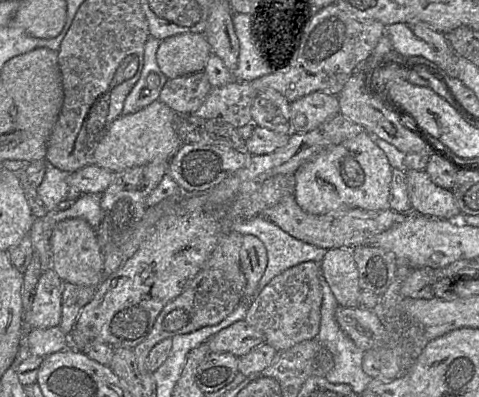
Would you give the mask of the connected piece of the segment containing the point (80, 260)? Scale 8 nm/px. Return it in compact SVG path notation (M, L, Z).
M81 218L65 219L57 223L51 236L53 269L64 282L97 288L103 281L103 253L96 229Z

